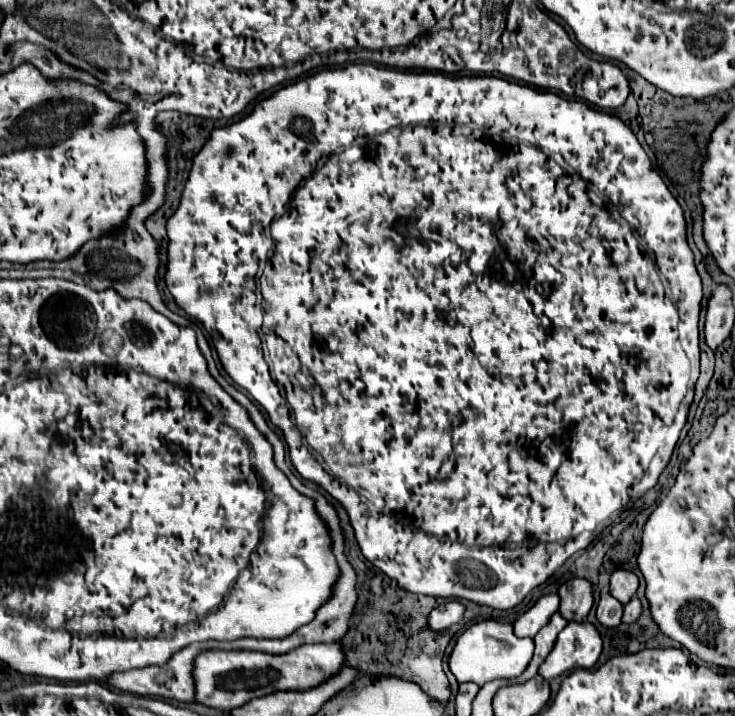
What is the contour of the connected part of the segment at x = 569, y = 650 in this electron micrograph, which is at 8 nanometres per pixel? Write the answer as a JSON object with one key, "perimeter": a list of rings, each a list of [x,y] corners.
{"perimeter":[[[589,620],[569,622],[557,636],[557,642],[545,662],[539,666],[539,674],[545,680],[553,680],[575,668],[591,668],[601,654],[601,634]]]}

